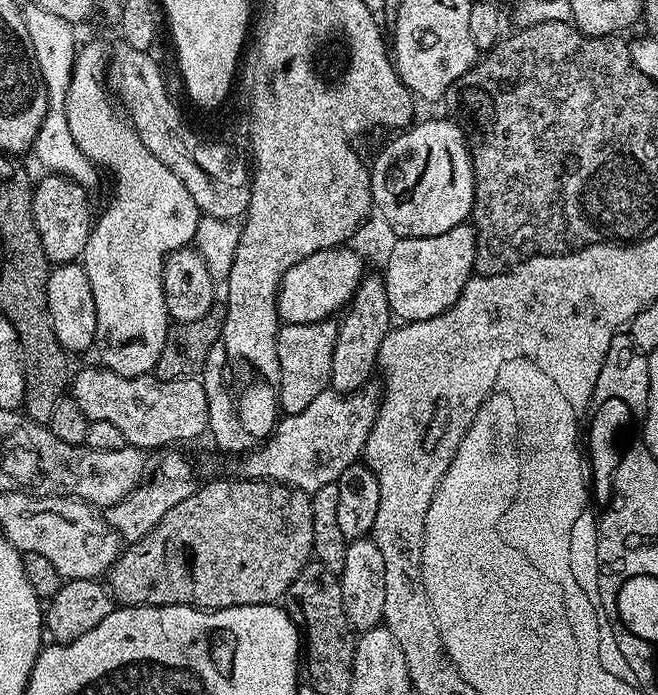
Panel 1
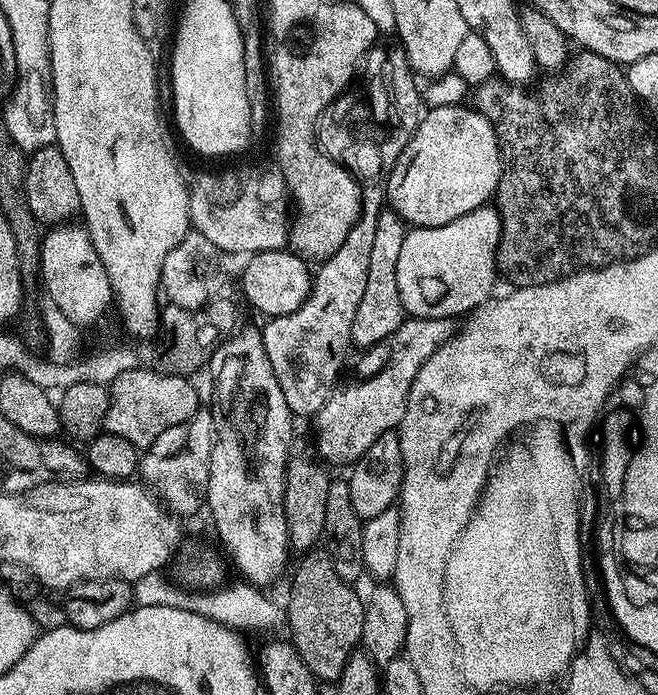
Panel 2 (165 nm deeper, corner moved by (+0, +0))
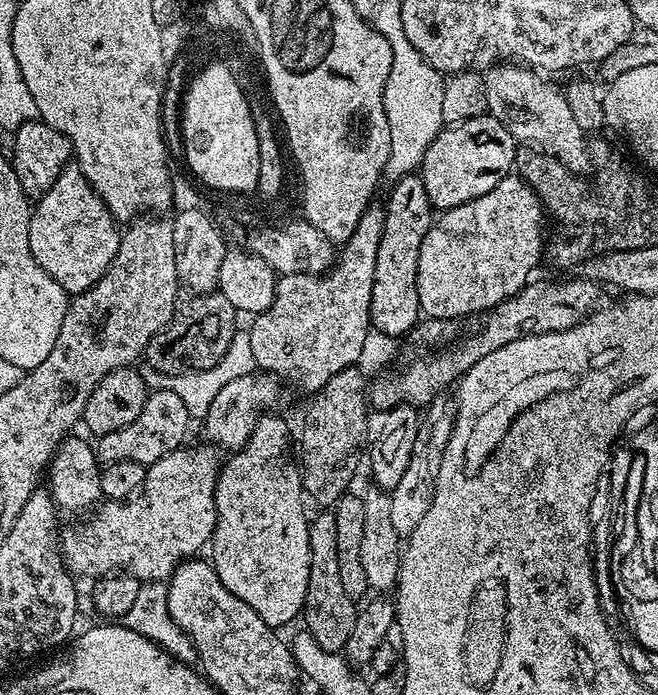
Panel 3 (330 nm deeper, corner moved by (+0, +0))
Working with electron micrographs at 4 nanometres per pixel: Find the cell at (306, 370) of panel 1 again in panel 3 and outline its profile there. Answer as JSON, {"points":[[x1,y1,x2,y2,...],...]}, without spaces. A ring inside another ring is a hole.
{"points":[[373,202,358,218,354,234,344,241,327,272,303,272,277,279,274,302,247,329,254,362,261,373,285,385,293,384,300,392,315,394,334,374,359,365,362,345,372,323,368,307,383,225,384,204]]}

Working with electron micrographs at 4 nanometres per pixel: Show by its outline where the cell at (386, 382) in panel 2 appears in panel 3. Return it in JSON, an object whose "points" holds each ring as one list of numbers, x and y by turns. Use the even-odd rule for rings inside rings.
{"points":[[575,279,560,280,557,284,552,280,544,280,541,284,529,282,524,285,524,289,518,295,511,296,509,300,503,300,496,308,488,309,486,313,488,321,473,336,466,337,461,342,460,348,441,347,433,351,436,352,433,356,424,356,421,360,406,365,401,370,400,376,377,375,370,384,371,407,391,410,403,403,427,406,431,404,434,397,447,393,460,377,470,370,470,366,486,358,486,354,494,354,494,350,520,340,524,336,550,334,581,324,597,307,596,299,599,298,602,288,599,283,591,280]]}

